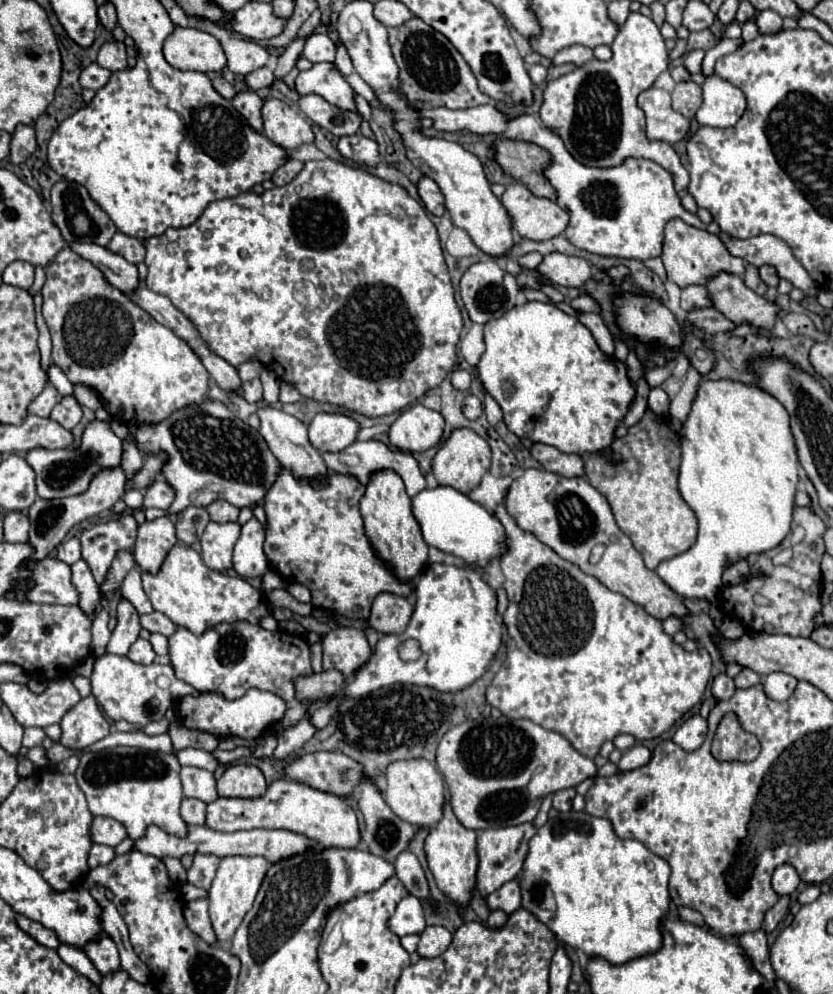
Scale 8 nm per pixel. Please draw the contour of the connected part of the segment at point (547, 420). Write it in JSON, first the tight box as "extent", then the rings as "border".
{"extent":[475,302,635,454],"border":[[[527,302],[505,312],[501,318],[485,324],[485,354],[475,366],[477,378],[483,382],[503,410],[507,428],[519,438],[555,446],[565,454],[593,454],[601,446],[609,446],[615,438],[617,424],[625,418],[629,404],[635,398],[635,386],[629,382],[623,362],[599,350],[591,332],[575,318],[553,304]]]}

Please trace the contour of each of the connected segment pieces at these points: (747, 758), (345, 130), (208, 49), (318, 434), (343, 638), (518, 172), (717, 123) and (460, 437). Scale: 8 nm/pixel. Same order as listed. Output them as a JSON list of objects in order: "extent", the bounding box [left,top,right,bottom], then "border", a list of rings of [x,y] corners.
[{"extent":[711,714,759,762],"border":[[[725,714],[717,726],[711,752],[717,760],[751,762],[759,754],[759,740],[745,732],[735,714]]]},{"extent":[297,94,361,136],"border":[[[317,94],[301,96],[297,102],[299,110],[305,114],[305,118],[323,130],[335,134],[335,136],[351,136],[359,130],[361,116],[349,114],[345,110],[337,110],[333,104],[329,104],[325,98]]]},{"extent":[163,28,227,72],"border":[[[175,28],[163,46],[165,60],[179,70],[197,72],[221,72],[227,64],[221,42],[201,30]]]},{"extent":[309,414,359,452],"border":[[[317,414],[309,424],[309,442],[319,452],[341,452],[355,442],[359,424],[345,414]]]},{"extent":[323,628,371,676],"border":[[[333,628],[323,638],[323,670],[339,670],[345,676],[353,676],[371,654],[371,646],[365,632],[359,628]]]},{"extent":[497,138,557,200],"border":[[[499,138],[497,162],[509,176],[529,186],[529,190],[535,196],[543,196],[549,200],[557,198],[555,188],[549,184],[549,180],[543,174],[543,170],[551,164],[551,154],[541,146],[521,140]]]},{"extent":[695,74,745,128],"border":[[[711,74],[705,78],[703,104],[699,106],[695,120],[701,126],[729,128],[741,118],[745,108],[745,94],[731,82],[725,82],[719,76]]]},{"extent":[433,428,491,494],"border":[[[469,428],[453,430],[453,434],[447,438],[447,442],[439,448],[439,452],[433,458],[433,474],[441,486],[451,486],[463,494],[469,494],[473,488],[479,486],[481,478],[489,472],[491,464],[491,448],[489,444],[477,436]]]}]

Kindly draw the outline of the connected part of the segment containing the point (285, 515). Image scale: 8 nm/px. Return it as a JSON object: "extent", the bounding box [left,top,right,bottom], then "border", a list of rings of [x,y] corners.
{"extent":[263,470,413,620],"border":[[[283,470],[281,478],[277,478],[277,482],[269,488],[269,494],[263,502],[267,514],[265,554],[269,558],[269,566],[287,582],[299,582],[303,586],[309,586],[313,606],[329,610],[349,620],[367,620],[371,602],[377,594],[391,592],[407,598],[413,586],[411,580],[399,580],[373,550],[361,522],[359,500],[361,484],[355,478],[343,474],[327,474],[327,486],[311,488],[309,480],[295,480],[289,470]]]}

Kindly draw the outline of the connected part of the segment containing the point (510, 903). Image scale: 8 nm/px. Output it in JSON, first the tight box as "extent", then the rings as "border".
{"extent":[487,880,521,914],"border":[[[511,880],[511,882],[503,884],[499,890],[491,892],[487,896],[487,904],[489,904],[491,910],[505,910],[507,914],[511,914],[513,910],[517,910],[521,906],[519,880]]]}

